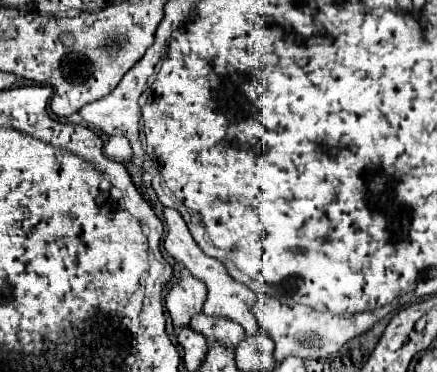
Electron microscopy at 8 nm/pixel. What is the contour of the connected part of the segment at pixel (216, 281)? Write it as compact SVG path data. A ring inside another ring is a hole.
M163 208L163 216L165 216L165 224L167 224L167 236L165 236L165 250L167 250L167 254L177 264L185 266L197 280L205 282L205 286L207 286L207 300L205 300L203 312L207 316L223 316L223 318L229 318L229 320L241 324L247 336L257 334L259 326L257 326L255 316L251 314L251 308L257 302L257 296L253 294L253 290L249 290L245 284L239 284L237 280L233 282L231 276L227 276L227 270L225 270L223 264L219 264L215 258L209 258L209 256L205 256L201 252L201 248L195 244L195 240L191 236L183 216L177 210Z

